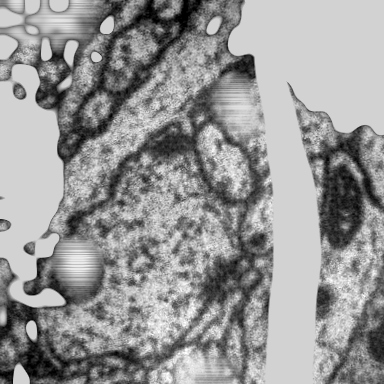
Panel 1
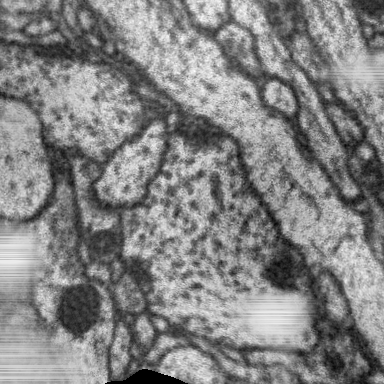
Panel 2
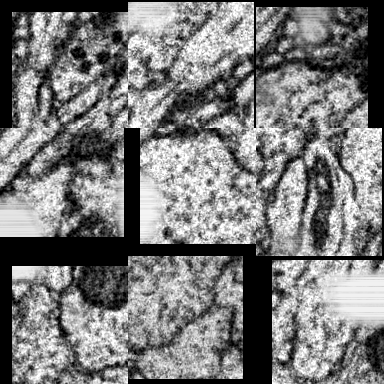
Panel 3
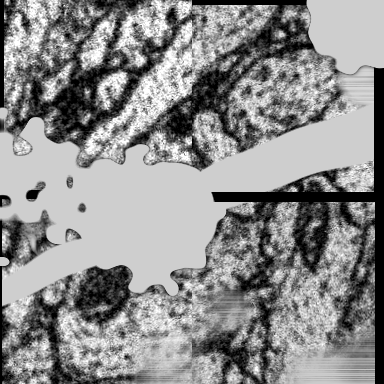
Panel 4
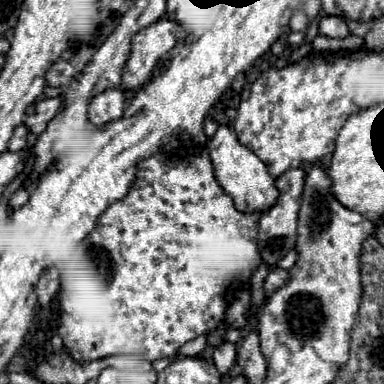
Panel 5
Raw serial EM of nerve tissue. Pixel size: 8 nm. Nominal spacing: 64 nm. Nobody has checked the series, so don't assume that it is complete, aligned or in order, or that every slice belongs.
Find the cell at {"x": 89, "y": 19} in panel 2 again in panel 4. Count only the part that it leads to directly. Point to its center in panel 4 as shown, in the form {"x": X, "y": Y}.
{"x": 291, "y": 14}

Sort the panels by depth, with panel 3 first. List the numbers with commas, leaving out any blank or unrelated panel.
3, 4, 1, 5, 2

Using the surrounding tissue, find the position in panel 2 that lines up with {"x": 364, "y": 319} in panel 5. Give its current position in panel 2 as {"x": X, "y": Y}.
{"x": 31, "y": 316}

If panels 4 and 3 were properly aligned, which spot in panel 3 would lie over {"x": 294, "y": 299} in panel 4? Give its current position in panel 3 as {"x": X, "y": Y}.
{"x": 316, "y": 283}

